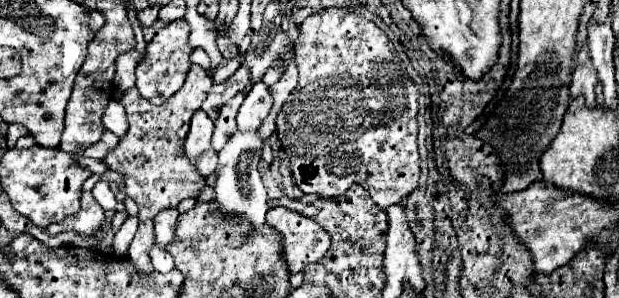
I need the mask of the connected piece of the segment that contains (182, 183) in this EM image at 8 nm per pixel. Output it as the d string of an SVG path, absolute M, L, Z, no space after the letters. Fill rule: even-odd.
M192 65L182 89L158 107L144 101L136 87L130 87L122 93L120 103L126 109L130 127L126 135L120 137L118 145L108 151L102 161L106 167L126 175L126 195L134 199L140 209L140 225L128 249L128 261L134 265L138 275L154 273L154 267L150 263L150 249L154 245L154 217L162 209L176 209L176 205L186 197L196 197L204 185L204 177L196 173L196 169L188 163L182 143L188 133L190 117L200 109L210 87L212 79L208 77L208 73L200 65Z

